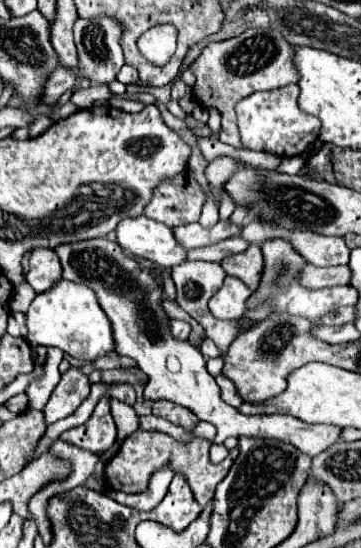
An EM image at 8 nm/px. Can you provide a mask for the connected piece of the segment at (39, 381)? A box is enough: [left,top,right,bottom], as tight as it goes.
[25,348,64,410]

